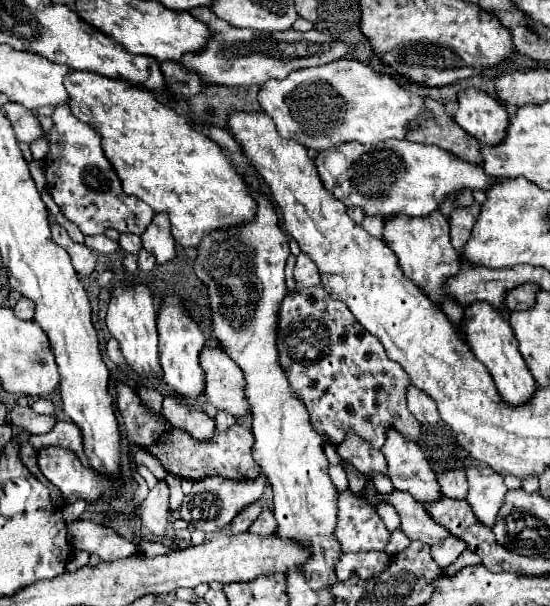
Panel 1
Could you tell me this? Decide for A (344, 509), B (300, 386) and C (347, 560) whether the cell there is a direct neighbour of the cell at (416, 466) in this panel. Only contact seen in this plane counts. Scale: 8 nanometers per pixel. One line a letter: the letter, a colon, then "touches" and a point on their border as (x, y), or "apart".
A: apart
B: touches (400, 436)
C: apart

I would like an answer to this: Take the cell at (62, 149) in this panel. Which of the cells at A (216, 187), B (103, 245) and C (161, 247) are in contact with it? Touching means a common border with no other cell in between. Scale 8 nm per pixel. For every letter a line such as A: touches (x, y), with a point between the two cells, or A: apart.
A: touches (109, 160)
B: touches (94, 234)
C: touches (148, 223)

